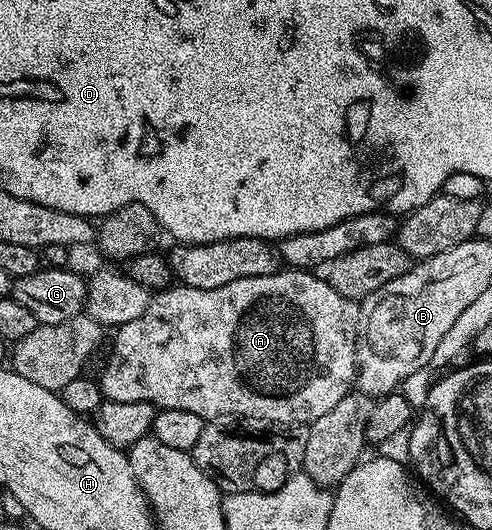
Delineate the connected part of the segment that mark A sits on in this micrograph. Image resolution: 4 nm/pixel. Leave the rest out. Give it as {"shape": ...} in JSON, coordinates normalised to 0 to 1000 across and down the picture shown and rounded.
{"shape":[[[569,506],[557,517],[539,521],[506,521],[498,528],[474,528],[474,536],[449,536],[449,543],[419,547],[417,543],[384,543],[370,536],[317,553],[309,560],[303,581],[278,604],[262,604],[262,611],[240,617],[232,625],[234,647],[226,653],[226,670],[217,675],[217,692],[197,719],[211,753],[222,758],[301,758],[323,774],[368,770],[368,777],[392,777],[417,792],[431,789],[506,789],[533,792],[563,804],[606,804],[630,800],[644,785],[661,785],[683,762],[701,755],[722,728],[722,708],[730,704],[726,687],[726,626],[730,625],[732,572],[717,562],[693,558],[685,543],[665,534],[663,523],[628,509],[596,509]]]}

